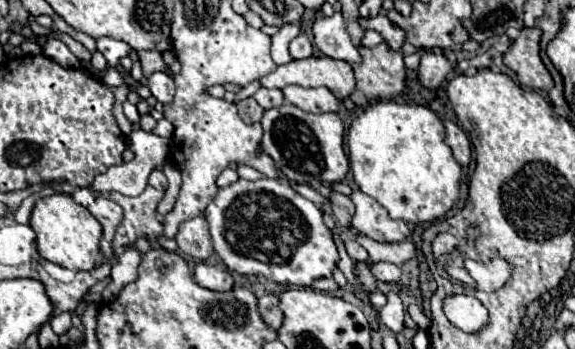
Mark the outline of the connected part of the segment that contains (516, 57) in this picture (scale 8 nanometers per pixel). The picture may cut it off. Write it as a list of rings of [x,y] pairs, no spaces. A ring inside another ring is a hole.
[[[538,26],[522,28],[520,38],[512,40],[510,50],[504,54],[504,64],[512,72],[516,72],[522,86],[528,86],[532,90],[550,90],[554,82],[538,54],[540,36],[542,30]]]

